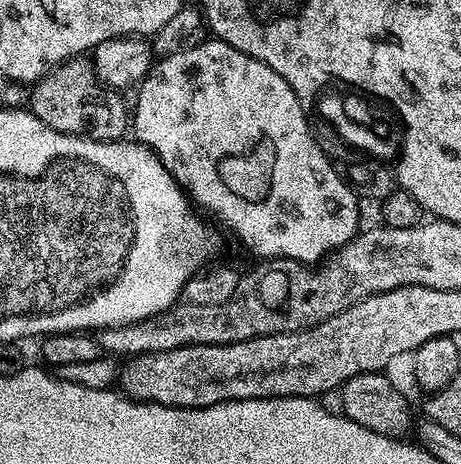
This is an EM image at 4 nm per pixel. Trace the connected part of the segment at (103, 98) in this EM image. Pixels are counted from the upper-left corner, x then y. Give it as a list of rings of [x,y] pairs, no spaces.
[[[76,57],[60,63],[29,91],[29,110],[49,129],[57,129],[66,135],[81,135],[85,139],[119,141],[129,131],[129,111],[122,98],[108,89],[95,76],[92,60]]]

